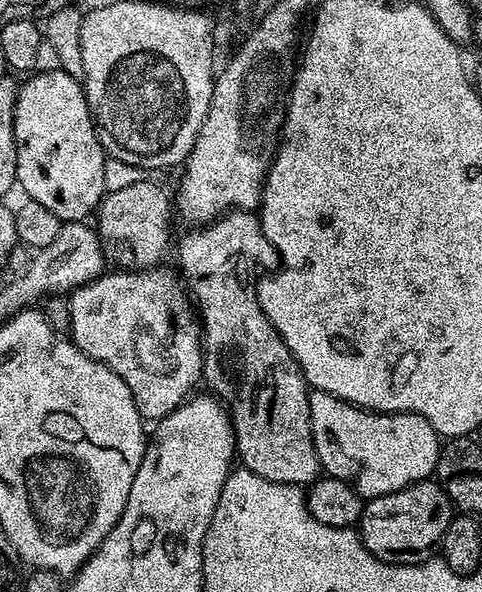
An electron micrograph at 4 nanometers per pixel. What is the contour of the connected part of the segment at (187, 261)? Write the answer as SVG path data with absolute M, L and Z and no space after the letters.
M230 210L209 224L194 227L182 238L177 256L181 259L180 279L195 305L201 326L201 350L205 354L203 380L209 383L208 391L227 406L229 418L233 421L237 443L235 456L240 467L271 482L298 486L313 484L322 475L323 469L311 430L311 389L299 362L295 362L291 350L287 350L279 330L275 330L267 314L263 314L257 297L257 268L273 270L281 262L281 255L263 234L258 213L253 210Z

